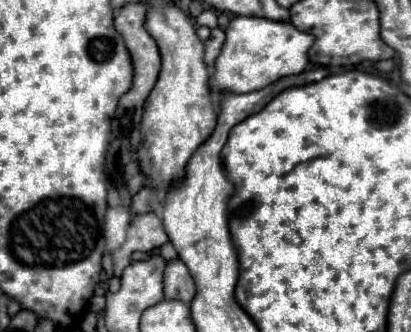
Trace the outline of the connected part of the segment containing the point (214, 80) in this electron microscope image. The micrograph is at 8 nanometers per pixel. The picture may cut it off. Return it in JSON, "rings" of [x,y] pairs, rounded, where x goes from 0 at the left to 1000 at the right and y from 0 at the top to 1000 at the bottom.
{"rings":[[[574,48],[550,78],[550,127],[526,175],[521,217],[511,229],[511,271],[521,283],[603,283],[637,271],[691,229],[715,229],[749,199],[749,145],[759,108],[720,90],[706,66],[662,66],[633,54]]]}

